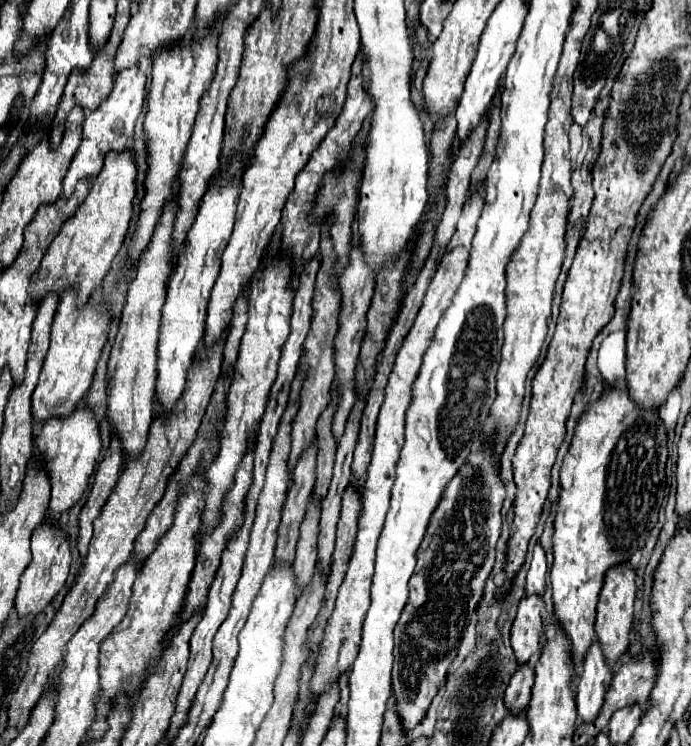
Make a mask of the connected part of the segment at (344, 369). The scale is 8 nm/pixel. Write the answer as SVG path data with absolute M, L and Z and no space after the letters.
M357 246L351 250L349 266L339 276L339 290L343 296L343 306L339 312L339 334L335 336L335 386L339 390L339 410L335 410L335 422L333 422L335 440L339 440L343 436L347 416L355 404L355 388L353 388L355 372L357 372L357 364L359 364L361 342L363 342L365 328L367 328L367 310L371 304L371 296L373 296L373 276L369 272L369 268L365 266L361 250Z

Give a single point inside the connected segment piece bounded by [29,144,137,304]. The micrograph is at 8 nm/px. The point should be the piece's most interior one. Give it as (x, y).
(81, 255)

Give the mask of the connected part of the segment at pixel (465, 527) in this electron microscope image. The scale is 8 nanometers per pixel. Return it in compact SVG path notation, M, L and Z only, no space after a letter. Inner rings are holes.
M487 448L471 452L465 466L443 492L441 504L419 546L417 566L409 580L409 600L395 626L393 690L405 730L413 730L431 706L439 682L457 656L469 614L483 596L485 580L495 562L503 500L505 488L499 480L495 454Z

